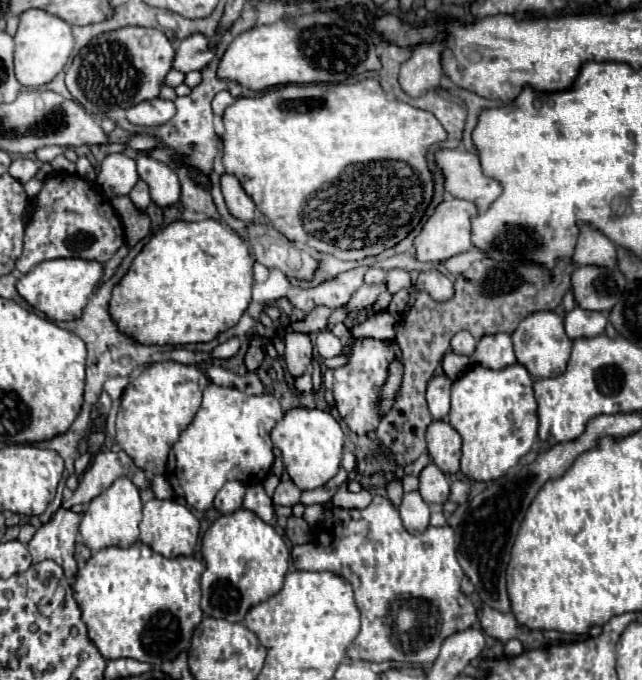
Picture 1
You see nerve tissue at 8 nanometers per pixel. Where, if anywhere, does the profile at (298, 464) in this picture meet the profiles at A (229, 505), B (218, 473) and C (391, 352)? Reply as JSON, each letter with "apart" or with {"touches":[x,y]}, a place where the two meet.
{"A":"apart","B":{"touches":[273,429]},"C":{"touches":[340,421]}}

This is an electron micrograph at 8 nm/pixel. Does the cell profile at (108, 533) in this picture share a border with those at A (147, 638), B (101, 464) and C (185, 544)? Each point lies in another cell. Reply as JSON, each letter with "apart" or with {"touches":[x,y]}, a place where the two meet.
{"A":{"touches":[116,546]},"B":{"touches":[113,482]},"C":{"touches":[139,521]}}

